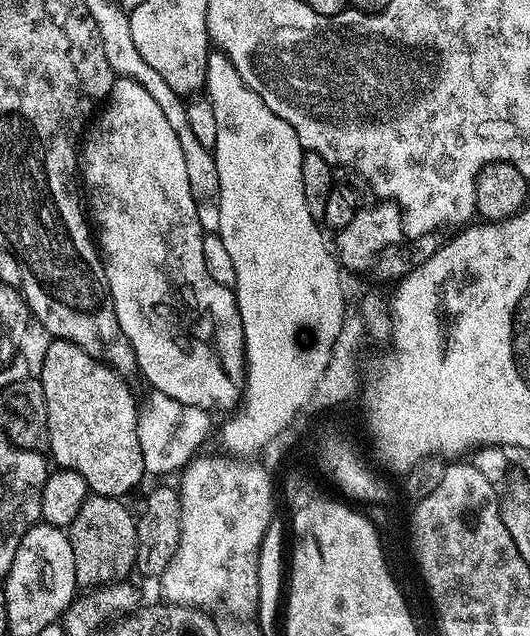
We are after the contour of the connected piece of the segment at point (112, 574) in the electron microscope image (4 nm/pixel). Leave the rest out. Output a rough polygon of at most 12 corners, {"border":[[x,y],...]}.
{"border":[[87,495],[68,535],[76,582],[125,581],[138,526],[121,499]]}

